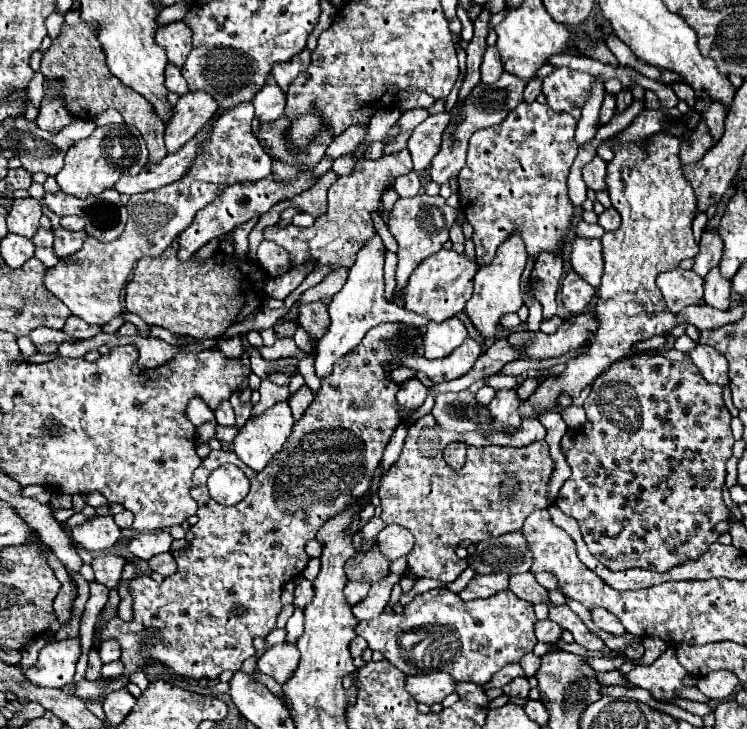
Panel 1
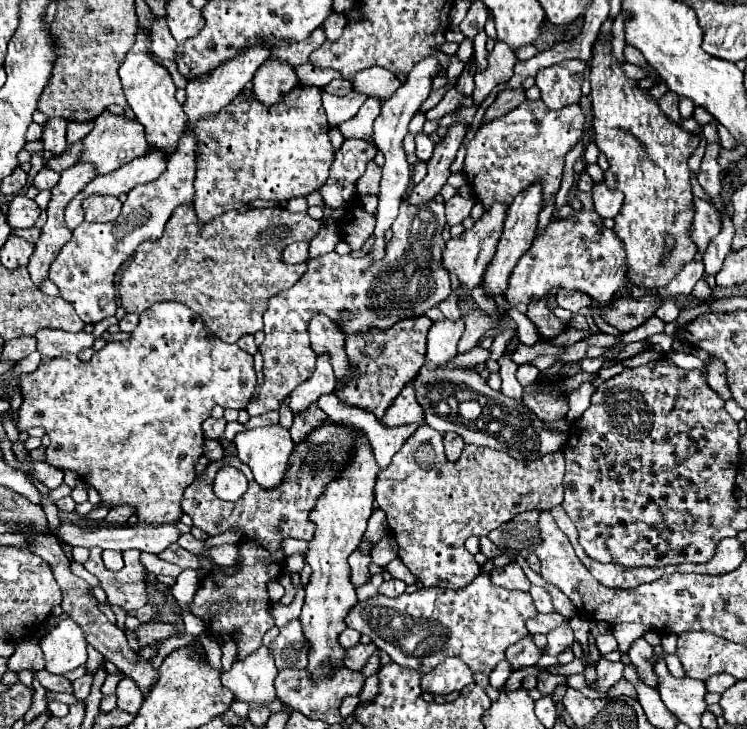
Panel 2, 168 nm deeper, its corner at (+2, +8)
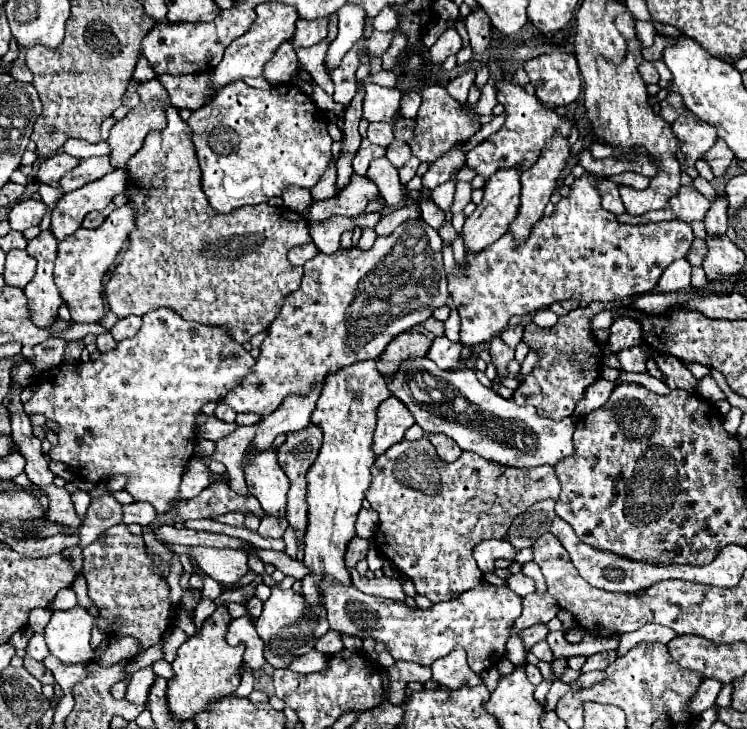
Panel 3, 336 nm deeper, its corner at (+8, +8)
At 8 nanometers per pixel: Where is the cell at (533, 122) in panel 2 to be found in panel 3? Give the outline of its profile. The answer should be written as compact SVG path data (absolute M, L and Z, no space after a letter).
M502 79L498 83L498 101L506 109L506 123L502 125L502 129L498 133L490 135L486 141L478 143L466 155L466 165L470 169L474 169L476 175L482 177L484 181L488 181L498 169L506 169L506 167L526 171L528 167L532 167L532 163L536 163L536 159L538 159L540 151L544 149L544 143L548 143L548 139L554 139L556 135L568 137L572 127L576 125L574 119L570 119L566 115L558 115L554 109L544 107L536 95L528 95L524 91L524 87L512 85L506 79Z

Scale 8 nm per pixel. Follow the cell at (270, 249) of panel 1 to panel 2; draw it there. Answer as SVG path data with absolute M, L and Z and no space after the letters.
M292 243L282 251L284 263L306 263L308 261L308 243Z

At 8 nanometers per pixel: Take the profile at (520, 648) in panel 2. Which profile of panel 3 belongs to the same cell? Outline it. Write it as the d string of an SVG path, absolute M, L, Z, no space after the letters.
M532 625L532 627L528 627L528 629L524 629L524 631L518 633L518 637L522 639L526 651L530 651L530 647L532 647L534 643L544 641L546 635L548 635L548 627L546 627L546 625Z

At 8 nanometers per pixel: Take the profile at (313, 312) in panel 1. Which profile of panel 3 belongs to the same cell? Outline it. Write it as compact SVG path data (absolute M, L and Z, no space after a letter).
M360 361L352 367L342 367L340 371L334 371L324 379L322 395L316 403L316 409L312 413L312 423L320 425L324 431L322 447L318 451L316 463L310 467L306 479L308 479L308 529L304 537L304 567L308 567L308 575L302 579L302 595L308 603L308 607L318 607L322 603L320 599L320 579L336 579L338 583L352 583L350 573L344 565L344 551L348 547L348 539L356 535L354 521L358 517L358 511L362 509L364 491L370 487L372 481L372 465L376 461L376 455L372 455L372 433L376 427L376 409L378 405L390 397L390 391L384 383L384 377L378 373L374 361Z

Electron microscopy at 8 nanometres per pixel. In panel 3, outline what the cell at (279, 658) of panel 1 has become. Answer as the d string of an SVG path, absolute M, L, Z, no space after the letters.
M272 589L272 595L264 603L262 615L256 619L256 631L260 639L264 641L264 659L274 667L274 669L286 669L296 657L310 653L316 645L316 641L328 631L328 621L326 621L326 611L322 607L306 607L302 593L296 591L280 591Z

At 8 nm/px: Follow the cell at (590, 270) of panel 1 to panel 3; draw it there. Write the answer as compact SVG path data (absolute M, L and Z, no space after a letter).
M582 175L574 181L570 197L564 197L550 217L542 217L534 227L526 243L520 247L514 245L510 233L502 239L486 247L476 255L466 253L466 271L456 263L454 275L448 275L448 289L454 301L454 307L460 313L460 343L462 345L478 345L482 341L490 341L498 333L508 327L512 315L526 315L548 307L554 301L562 299L578 299L584 303L602 301L614 303L632 295L648 293L656 287L664 269L678 257L684 257L692 245L692 227L680 223L676 219L662 223L646 223L646 225L622 225L616 221L614 213L608 213L600 205L600 195L594 189L596 175Z

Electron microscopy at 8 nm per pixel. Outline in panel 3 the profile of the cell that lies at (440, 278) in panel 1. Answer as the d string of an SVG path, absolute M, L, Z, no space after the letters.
M514 169L496 171L496 175L492 175L488 179L488 185L484 187L482 203L476 207L476 211L466 219L466 223L462 227L460 235L464 241L464 249L468 253L484 251L484 247L488 247L496 239L500 239L508 231L510 221L516 217L518 203L520 203L520 171L514 171Z

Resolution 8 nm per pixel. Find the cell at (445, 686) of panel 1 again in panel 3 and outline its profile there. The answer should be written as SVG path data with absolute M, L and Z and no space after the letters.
M456 647L450 655L432 663L432 679L444 689L460 689L462 685L480 685L480 677L468 667L464 649Z

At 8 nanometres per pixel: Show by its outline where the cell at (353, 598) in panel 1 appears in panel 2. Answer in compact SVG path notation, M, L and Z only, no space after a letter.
M356 549L350 559L350 571L352 571L352 583L354 587L360 587L362 583L368 583L370 579L370 573L368 573L368 565L370 565L370 555L368 553L362 553L360 549Z

